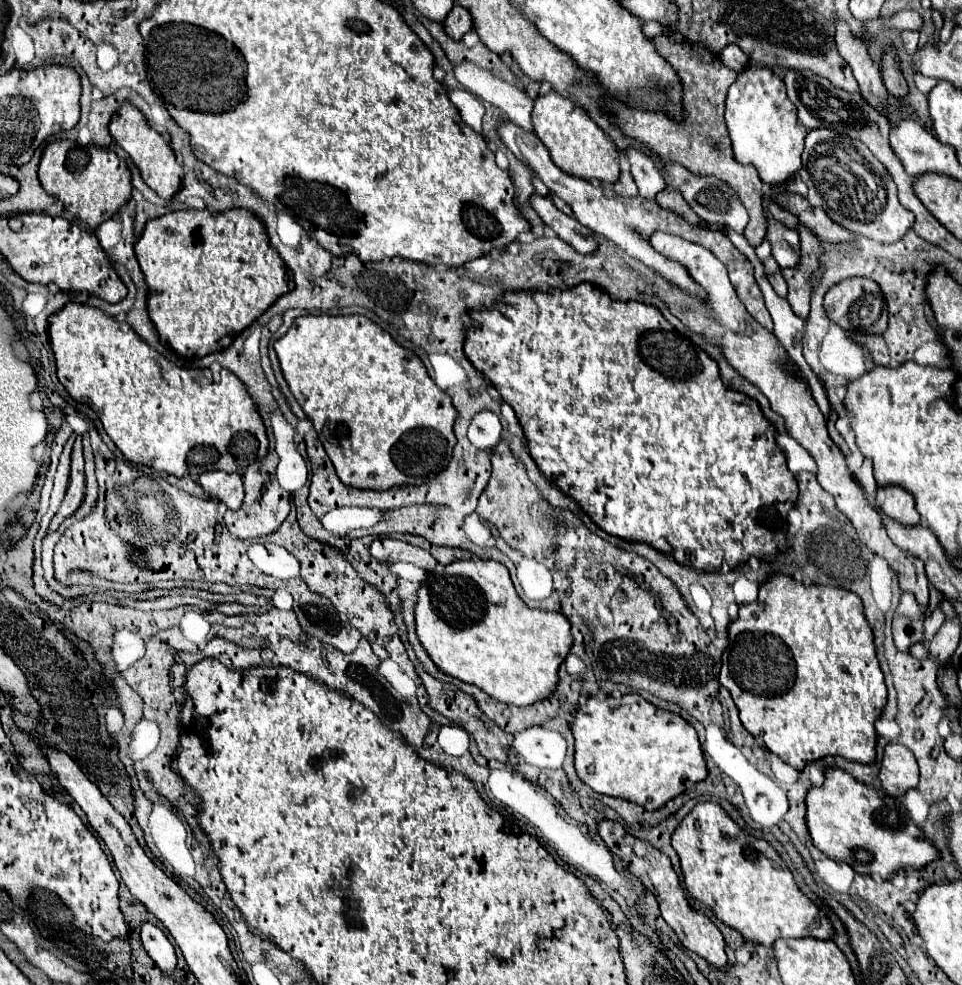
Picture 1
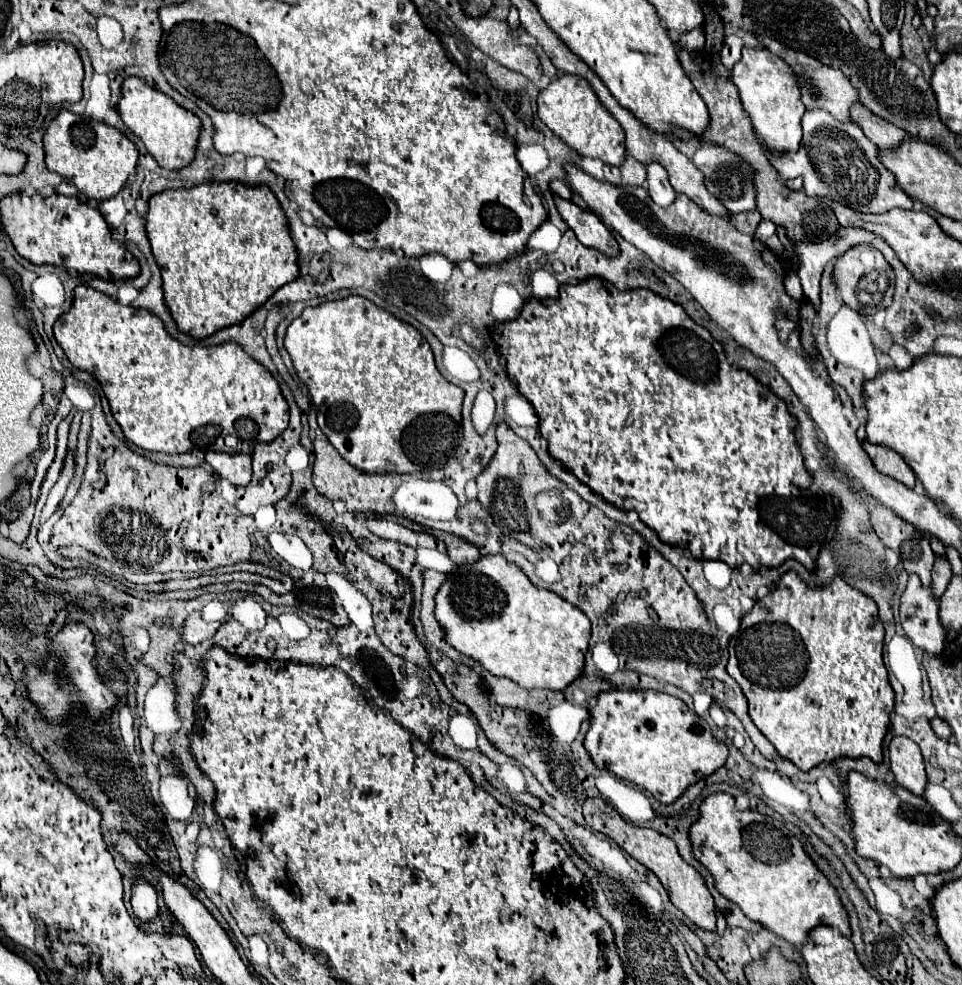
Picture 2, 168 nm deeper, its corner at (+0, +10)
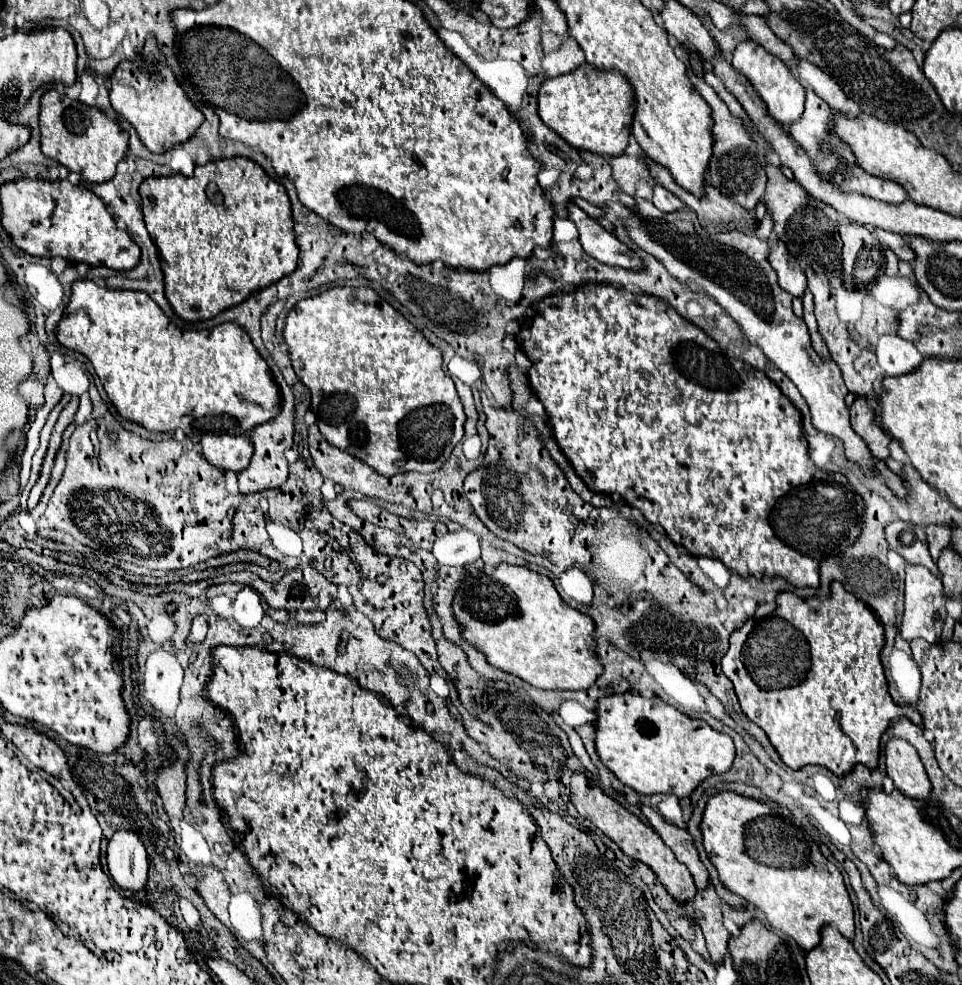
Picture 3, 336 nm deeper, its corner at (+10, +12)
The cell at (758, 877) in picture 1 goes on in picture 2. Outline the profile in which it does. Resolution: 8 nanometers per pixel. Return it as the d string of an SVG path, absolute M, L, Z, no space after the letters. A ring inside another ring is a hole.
M714 793L702 801L700 815L688 835L692 853L714 877L714 887L722 897L736 903L748 919L764 925L794 947L800 947L806 933L818 925L836 927L844 937L850 937L848 915L836 891L804 853L798 829L792 823L750 809L738 811L734 797Z

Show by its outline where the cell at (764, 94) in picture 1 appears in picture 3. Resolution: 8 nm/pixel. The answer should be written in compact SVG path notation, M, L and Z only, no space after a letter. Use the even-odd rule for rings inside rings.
M744 41L736 47L734 51L734 59L732 59L732 65L738 73L742 73L750 83L752 87L758 91L758 95L766 101L768 105L768 113L782 125L786 123L794 123L800 119L802 111L804 111L804 97L806 97L806 91L802 87L802 83L798 81L798 77L784 65L782 59L778 59L776 55L768 53L762 45L754 43L754 41Z

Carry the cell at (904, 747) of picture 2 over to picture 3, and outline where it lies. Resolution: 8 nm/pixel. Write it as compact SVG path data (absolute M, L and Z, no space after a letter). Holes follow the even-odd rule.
M890 739L886 745L886 771L896 789L906 797L926 799L932 791L926 769L916 749L902 739Z

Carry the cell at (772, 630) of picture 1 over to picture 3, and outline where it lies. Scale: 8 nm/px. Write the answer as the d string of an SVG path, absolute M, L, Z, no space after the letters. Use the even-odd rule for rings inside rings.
M838 581L832 583L830 599L802 599L794 593L780 593L776 601L762 603L756 615L730 635L730 649L722 657L722 671L732 681L744 715L760 725L790 769L820 765L844 777L856 765L874 769L880 757L880 737L894 717L908 717L922 727L916 709L896 705L888 695L888 681L882 669L880 651L884 627L874 611Z

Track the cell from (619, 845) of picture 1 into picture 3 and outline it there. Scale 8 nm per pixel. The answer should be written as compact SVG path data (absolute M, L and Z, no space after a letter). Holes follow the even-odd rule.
M576 771L572 775L572 781L570 781L570 789L572 789L572 803L576 805L578 813L588 819L590 823L594 823L600 831L604 831L628 857L636 859L636 861L642 861L646 863L660 879L660 883L670 891L670 895L684 903L688 899L692 899L696 895L696 885L694 885L694 879L690 875L690 871L686 869L686 865L682 865L674 853L664 845L664 841L660 839L660 835L646 823L642 823L634 813L630 813L626 807L622 807L618 801L614 801L612 797L608 797L598 783L594 783L586 773L582 771Z

